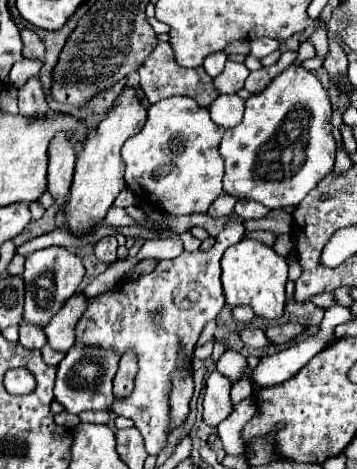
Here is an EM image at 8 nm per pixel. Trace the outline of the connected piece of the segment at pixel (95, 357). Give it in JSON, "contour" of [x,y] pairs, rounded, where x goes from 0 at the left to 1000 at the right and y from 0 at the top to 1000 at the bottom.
{"contour":[[[196,744],[185,761],[162,778],[151,851],[190,876],[190,881],[230,881],[230,876],[269,876],[303,872],[314,859],[314,808],[325,800],[331,774],[314,753],[280,753],[280,744]]]}

